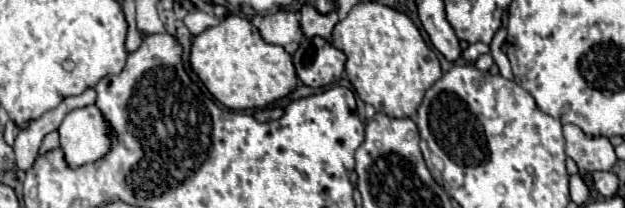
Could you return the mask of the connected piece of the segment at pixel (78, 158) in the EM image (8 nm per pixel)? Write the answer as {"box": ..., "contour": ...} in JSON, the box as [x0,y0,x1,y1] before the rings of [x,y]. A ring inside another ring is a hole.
{"box":[59,106,111,168],"contour":[[[85,106],[69,112],[59,126],[59,142],[65,162],[79,168],[97,162],[111,148],[109,122],[97,106]]]}

